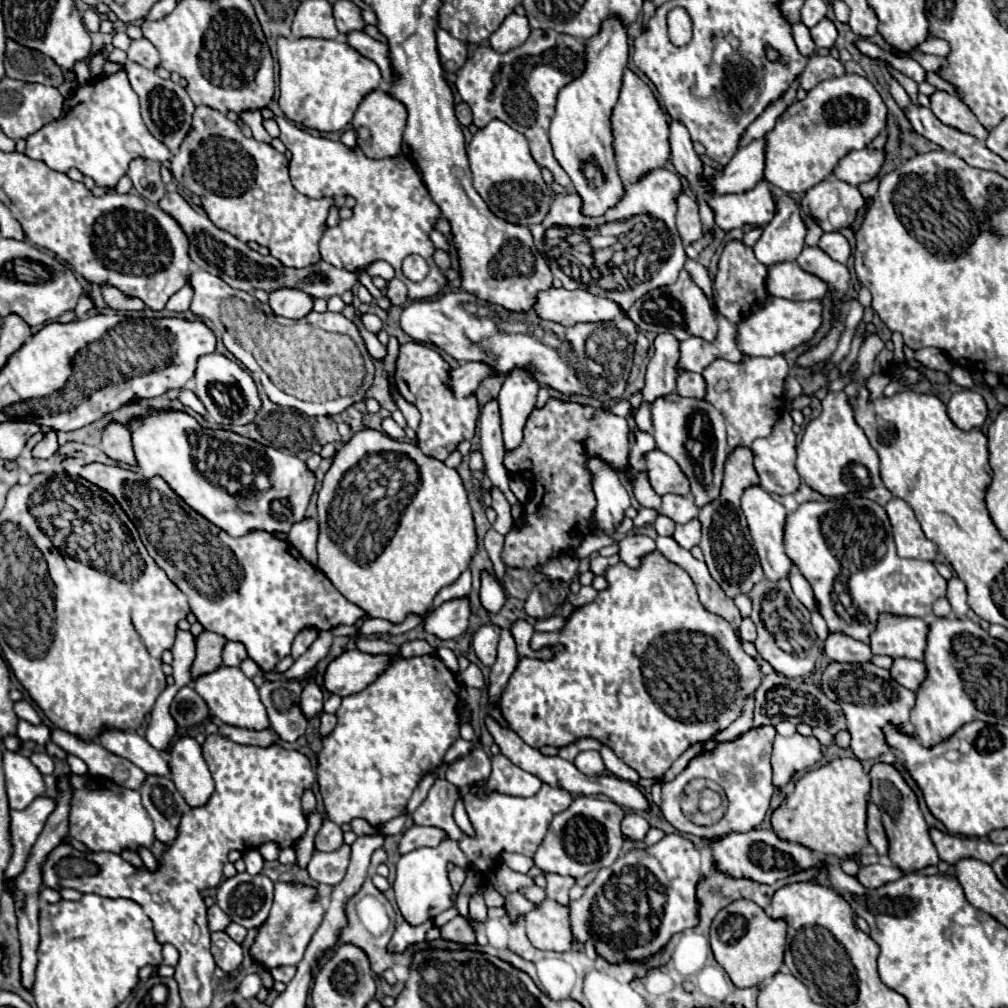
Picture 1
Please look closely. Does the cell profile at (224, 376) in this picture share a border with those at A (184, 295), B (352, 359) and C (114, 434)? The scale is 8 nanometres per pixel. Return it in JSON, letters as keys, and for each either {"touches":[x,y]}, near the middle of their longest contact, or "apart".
{"A":"apart","B":{"touches":[250,373]},"C":"apart"}

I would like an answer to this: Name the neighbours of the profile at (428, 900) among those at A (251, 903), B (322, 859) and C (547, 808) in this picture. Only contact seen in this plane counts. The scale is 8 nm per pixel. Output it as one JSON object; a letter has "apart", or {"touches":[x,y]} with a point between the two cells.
{"A":"apart","B":"apart","C":{"touches":[464,853]}}

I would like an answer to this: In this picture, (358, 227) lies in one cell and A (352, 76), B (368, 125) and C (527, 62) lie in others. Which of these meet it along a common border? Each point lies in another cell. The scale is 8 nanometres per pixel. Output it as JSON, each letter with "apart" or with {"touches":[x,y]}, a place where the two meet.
{"A":{"touches":[291,120]},"B":{"touches":[379,158]},"C":"apart"}

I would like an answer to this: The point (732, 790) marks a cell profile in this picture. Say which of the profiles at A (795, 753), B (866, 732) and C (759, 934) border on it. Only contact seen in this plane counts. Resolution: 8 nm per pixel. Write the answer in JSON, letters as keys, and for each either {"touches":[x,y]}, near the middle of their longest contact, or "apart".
{"A":{"touches":[770,762]},"B":"apart","C":"apart"}

